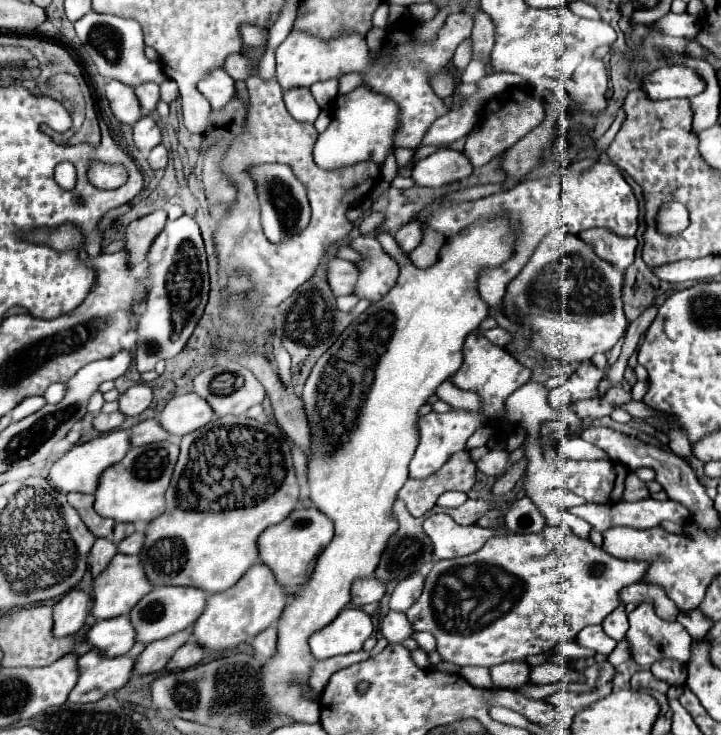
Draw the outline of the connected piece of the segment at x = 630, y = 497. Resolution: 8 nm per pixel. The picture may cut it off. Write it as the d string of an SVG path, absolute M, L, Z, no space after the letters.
M629 474L629 476L627 476L627 486L625 486L625 492L623 492L625 502L643 500L643 498L647 498L647 496L649 496L649 492L647 492L645 482L641 482L637 476Z

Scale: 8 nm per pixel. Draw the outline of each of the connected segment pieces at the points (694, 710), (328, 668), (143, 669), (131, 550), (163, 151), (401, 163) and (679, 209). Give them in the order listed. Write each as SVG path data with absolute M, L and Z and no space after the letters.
M685 686L685 694L679 698L679 702L681 702L681 706L689 712L689 714L701 714L701 706L699 706L699 702L697 702L697 696L693 694L693 692L689 692L687 690L687 686Z
M359 650L359 652L351 652L351 654L345 654L345 656L337 656L337 658L327 658L327 660L321 660L321 662L315 662L313 664L313 670L311 670L311 676L309 676L309 686L313 686L313 690L321 692L327 684L327 680L337 672L337 670L343 670L343 668L349 668L357 662L363 662L369 658L369 652L367 650Z
M191 628L189 630L183 630L181 634L173 634L173 636L165 638L165 640L151 642L137 656L135 666L133 666L133 674L143 676L143 674L155 674L155 672L163 670L165 664L169 662L169 658L175 654L175 650L179 646L183 646L185 642L189 642L189 640L191 640Z
M133 532L131 536L127 536L125 540L121 540L117 544L117 552L119 554L127 554L127 556L133 556L133 554L139 554L143 546L143 534L141 532Z
M159 144L159 146L155 146L155 148L151 150L151 154L149 154L149 166L151 166L153 170L165 168L165 166L167 166L167 158L169 158L167 148L165 148L163 144Z
M397 148L395 150L395 158L397 158L397 174L401 176L403 170L405 170L405 166L413 158L413 150L409 150L409 148Z
M667 202L659 208L657 216L657 230L665 236L679 236L689 226L689 212L679 202Z

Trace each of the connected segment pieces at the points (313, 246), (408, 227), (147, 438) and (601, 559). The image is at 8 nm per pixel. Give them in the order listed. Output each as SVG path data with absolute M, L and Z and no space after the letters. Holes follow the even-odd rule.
M241 24L241 42L243 50L241 54L247 58L251 66L251 74L245 80L247 90L249 90L249 118L247 118L247 132L233 142L231 150L227 150L225 160L223 160L223 170L233 178L233 182L241 182L237 202L233 210L215 226L215 246L219 252L219 276L225 276L233 270L245 268L249 276L255 280L257 292L261 292L261 306L277 306L289 294L295 292L303 282L307 282L315 270L319 268L323 256L329 252L333 244L339 244L339 240L347 238L349 232L353 230L353 224L347 220L347 210L355 208L355 204L363 198L369 196L371 188L379 182L381 168L373 162L361 162L357 166L345 168L345 170L321 170L315 166L311 148L313 142L317 140L317 130L313 124L307 122L297 122L283 104L281 98L281 86L277 80L263 80L259 76L259 60L249 58L247 52L251 48L263 48L267 46L269 32L261 26L251 26L251 24ZM259 164L287 164L295 172L297 180L307 188L307 196L311 202L311 222L309 226L295 236L295 240L289 240L281 246L273 246L259 222L259 198L257 198L257 188L255 180L249 174L253 166Z
M411 220L409 224L405 224L397 234L395 234L395 240L399 244L399 248L403 252L411 252L419 246L419 242L423 240L423 230L421 230L421 224L417 220Z
M143 420L129 430L131 446L145 446L145 444L161 442L167 438L169 438L169 434L165 434L165 430L161 430L157 420Z
M565 524L545 526L541 534L509 534L491 538L481 550L453 558L439 560L425 578L423 594L405 612L413 630L431 632L437 640L437 652L443 662L457 666L495 666L527 656L553 650L557 644L575 640L575 636L589 624L601 624L603 618L619 606L617 592L633 582L639 582L647 570L645 562L621 562L599 550L589 540L577 538Z

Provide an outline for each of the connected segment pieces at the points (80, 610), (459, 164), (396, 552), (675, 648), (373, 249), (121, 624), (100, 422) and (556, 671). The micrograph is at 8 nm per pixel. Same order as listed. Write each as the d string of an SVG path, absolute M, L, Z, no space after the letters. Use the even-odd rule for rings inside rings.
M71 590L53 606L53 636L65 638L73 636L85 626L89 594L81 590Z
M443 148L443 150L437 150L435 154L419 160L413 166L411 176L417 182L417 186L439 188L439 186L463 180L471 172L473 172L473 166L463 152Z
M403 500L395 502L393 512L399 520L399 530L389 540L375 570L377 578L381 578L385 584L393 580L399 582L401 578L421 570L423 564L433 562L433 558L429 556L429 540L421 528L425 518L411 516Z
M641 602L637 604L637 608L629 613L629 630L627 630L627 640L631 644L631 652L633 652L633 660L647 668L651 666L655 660L659 658L675 658L679 662L687 662L689 658L689 646L691 646L691 636L687 634L687 630L673 622L665 622L655 614L655 606L649 602ZM669 632L669 634L667 634Z
M359 236L351 242L351 246L365 254L365 260L359 262L361 280L357 280L355 294L373 302L381 300L397 281L397 263L383 249L377 249L377 240L373 236Z
M111 618L111 620L101 620L91 626L87 632L87 644L91 648L99 650L107 658L117 658L125 656L133 642L133 626L129 626L129 618Z
M113 412L113 414L97 414L95 420L93 420L93 426L99 430L99 432L111 432L111 430L117 430L125 420L125 414L121 412Z
M547 662L547 664L541 664L541 666L535 666L533 668L533 676L529 678L529 682L535 682L535 684L557 684L557 682L571 682L571 684L579 684L581 680L581 674L577 672L567 672L563 670L559 664L555 662Z

